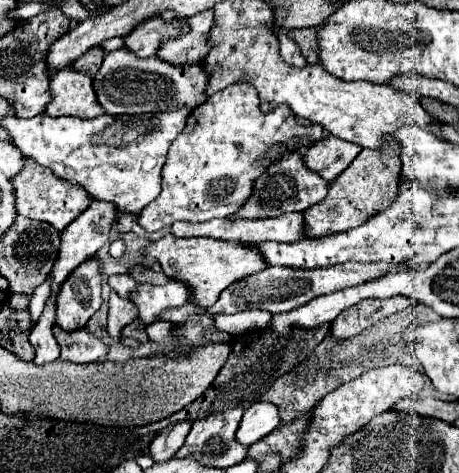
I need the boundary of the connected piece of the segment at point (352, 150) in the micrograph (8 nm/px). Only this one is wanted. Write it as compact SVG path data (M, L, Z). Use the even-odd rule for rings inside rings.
M327 136L325 140L319 140L319 144L313 144L313 148L305 150L303 164L311 172L317 172L325 182L333 182L361 150L363 148L353 142Z

